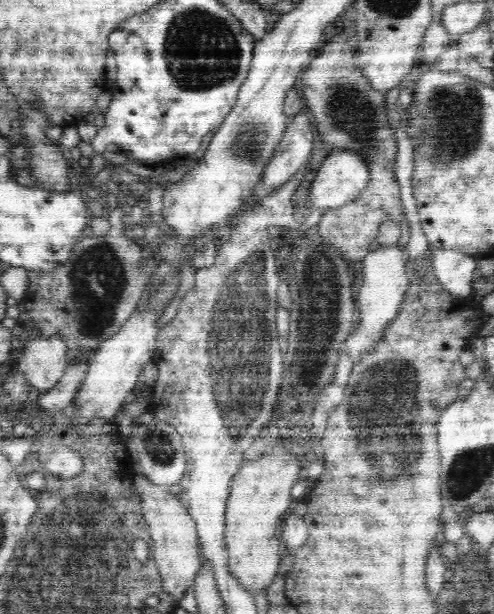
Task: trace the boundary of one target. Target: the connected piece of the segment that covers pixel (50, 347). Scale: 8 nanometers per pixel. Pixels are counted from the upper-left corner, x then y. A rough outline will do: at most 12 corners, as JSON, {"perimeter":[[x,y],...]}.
{"perimeter":[[60,334],[28,339],[16,360],[28,385],[60,383],[68,346]]}

